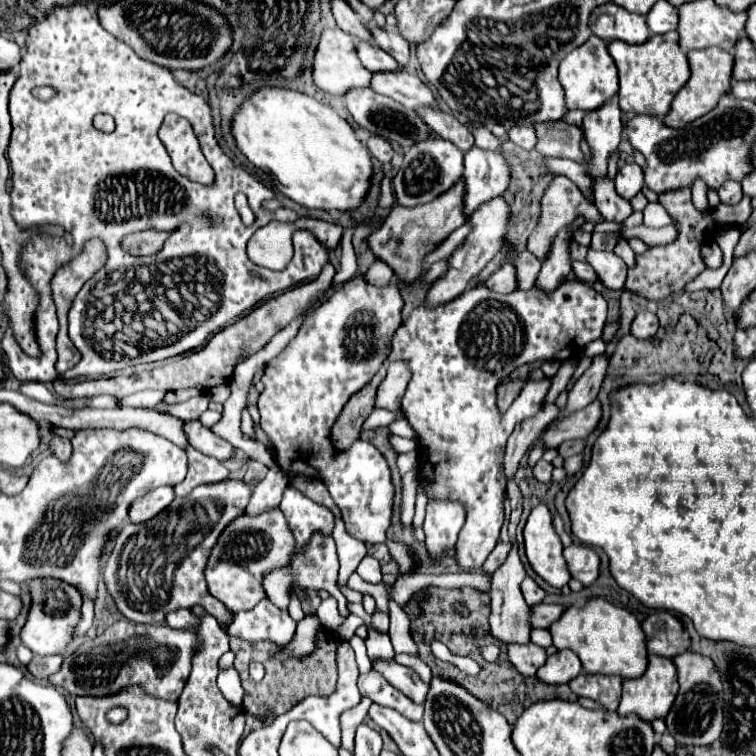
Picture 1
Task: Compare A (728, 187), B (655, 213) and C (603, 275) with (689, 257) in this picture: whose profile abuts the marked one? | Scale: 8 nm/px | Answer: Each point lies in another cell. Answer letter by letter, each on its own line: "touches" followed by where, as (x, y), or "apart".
A: touches (732, 204)
B: touches (666, 212)
C: touches (626, 277)

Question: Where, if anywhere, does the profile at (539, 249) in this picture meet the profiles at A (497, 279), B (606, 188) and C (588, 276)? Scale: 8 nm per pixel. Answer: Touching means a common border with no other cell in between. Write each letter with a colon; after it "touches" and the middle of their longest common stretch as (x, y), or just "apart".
A: apart
B: touches (598, 211)
C: apart

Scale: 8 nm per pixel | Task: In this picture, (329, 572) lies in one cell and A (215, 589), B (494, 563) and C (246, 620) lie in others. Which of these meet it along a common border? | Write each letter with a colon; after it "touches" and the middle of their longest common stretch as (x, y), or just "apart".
A: touches (273, 570)
B: apart
C: touches (275, 604)

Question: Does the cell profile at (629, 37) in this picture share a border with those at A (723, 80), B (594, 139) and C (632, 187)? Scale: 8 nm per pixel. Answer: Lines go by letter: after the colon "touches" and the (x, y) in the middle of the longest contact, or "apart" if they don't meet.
A: apart
B: apart
C: apart

